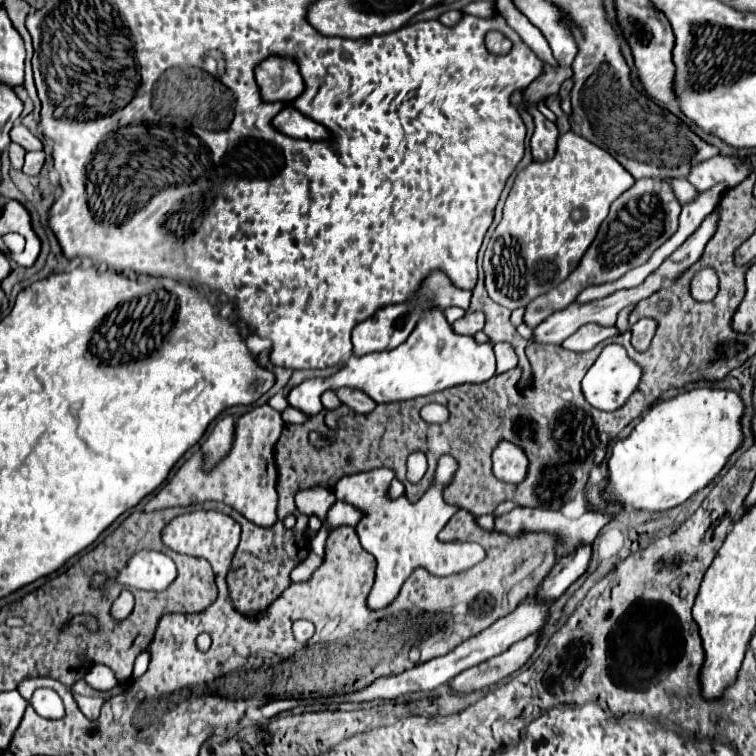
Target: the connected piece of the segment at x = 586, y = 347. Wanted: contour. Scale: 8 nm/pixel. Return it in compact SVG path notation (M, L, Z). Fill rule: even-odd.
M583 324L575 334L563 340L563 348L574 352L589 351L597 342L617 336L619 330L615 326L601 326L601 324Z

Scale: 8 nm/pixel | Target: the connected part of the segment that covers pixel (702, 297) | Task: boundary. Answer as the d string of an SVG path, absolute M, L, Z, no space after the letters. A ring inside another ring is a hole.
M705 268L692 278L691 280L691 295L699 302L709 302L713 300L713 296L717 294L717 274L712 268Z

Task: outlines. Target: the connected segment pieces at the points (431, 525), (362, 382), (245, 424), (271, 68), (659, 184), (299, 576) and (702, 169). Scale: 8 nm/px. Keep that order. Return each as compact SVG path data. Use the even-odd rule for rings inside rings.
M441 456L435 474L437 482L415 504L409 504L407 498L391 500L386 496L391 480L395 478L395 472L388 468L349 474L335 484L337 500L347 502L363 513L363 517L355 526L355 532L361 540L361 546L377 558L377 578L367 600L369 608L379 610L389 602L393 602L401 584L419 566L427 568L435 576L451 576L469 570L471 566L475 566L485 558L485 550L479 544L437 540L437 534L443 530L445 522L457 512L455 506L445 504L443 500L443 488L451 482L455 470L457 470L457 462L451 456Z
M441 310L427 312L409 334L409 338L393 350L371 352L365 356L351 356L343 370L331 378L313 378L295 386L287 400L293 408L301 410L305 416L313 416L323 410L321 394L325 390L337 390L341 386L353 386L367 392L375 402L399 402L411 400L417 396L427 396L457 384L479 384L487 382L495 374L495 356L493 344L477 344L471 336L461 336L453 332L451 324Z
M269 404L257 406L251 412L243 414L237 422L235 432L235 450L219 462L213 472L205 474L201 472L201 456L195 452L187 462L181 464L181 468L175 472L175 476L145 504L147 512L171 508L171 506L189 506L189 504L201 504L205 500L225 502L233 506L237 512L241 512L247 520L259 524L259 526L271 526L277 520L275 508L277 508L277 468L275 468L275 456L273 448L281 436L285 422L281 420L281 414L273 410Z
M267 58L255 68L255 80L265 102L289 104L305 90L303 78L297 74L297 64L287 58Z
M643 178L637 180L627 192L623 192L613 204L603 220L597 238L589 246L589 252L581 258L581 264L551 292L537 296L527 308L523 322L531 328L541 324L549 314L567 308L575 298L579 296L581 290L585 290L591 284L607 284L619 280L623 274L627 274L631 268L641 266L647 262L647 258L677 230L681 206L673 196L673 190L667 182L663 180L653 180L653 178Z
M311 552L293 572L291 572L291 580L293 582L301 582L301 580L309 580L313 570L317 568L317 564L321 564L321 556L317 556L315 552Z
M713 156L713 158L697 164L695 168L691 168L687 180L691 180L691 184L701 184L699 190L707 190L721 182L725 182L727 186L735 186L747 174L749 174L749 166L741 164L741 160Z

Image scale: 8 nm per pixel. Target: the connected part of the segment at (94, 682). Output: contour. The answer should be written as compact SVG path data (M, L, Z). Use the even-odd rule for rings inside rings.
M95 664L91 666L91 670L85 674L85 682L97 690L109 690L113 686L117 686L117 680L113 676L113 672L107 666Z

